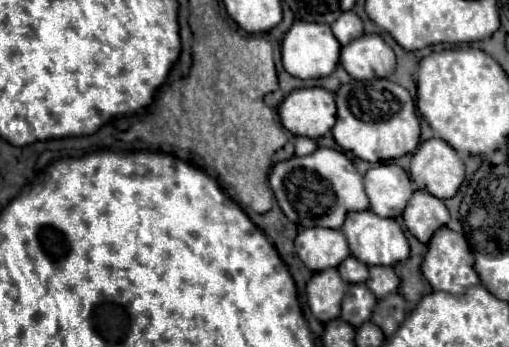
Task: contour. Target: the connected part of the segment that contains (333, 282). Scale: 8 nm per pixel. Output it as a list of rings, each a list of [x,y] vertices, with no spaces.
[[[325,269],[315,273],[307,283],[307,299],[311,313],[329,323],[341,315],[341,301],[349,289],[349,283],[341,281],[337,269]]]

